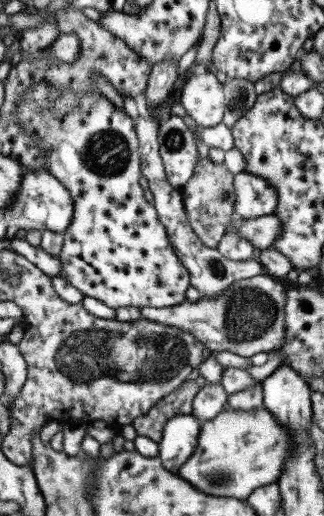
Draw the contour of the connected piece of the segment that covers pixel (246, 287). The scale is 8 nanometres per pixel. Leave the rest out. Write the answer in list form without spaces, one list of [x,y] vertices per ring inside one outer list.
[[[255,275],[246,279],[231,282],[229,288],[225,288],[215,298],[202,296],[197,302],[184,302],[162,308],[139,307],[139,316],[159,325],[171,326],[185,333],[189,333],[193,339],[203,344],[206,355],[213,355],[221,351],[227,351],[235,355],[249,359],[258,353],[272,354],[273,351],[283,347],[283,305],[285,305],[285,292],[287,284],[270,277],[269,275]]]

